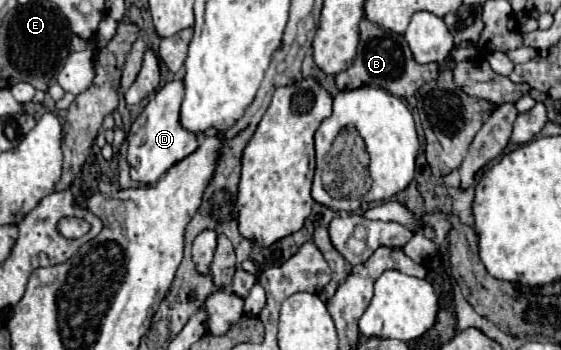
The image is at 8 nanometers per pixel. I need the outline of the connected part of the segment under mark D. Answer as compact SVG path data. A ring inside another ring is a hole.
M182 81L166 83L160 91L156 91L154 99L146 105L146 109L144 109L146 123L142 127L134 125L134 129L128 133L128 141L132 141L130 147L136 153L134 157L128 159L130 177L136 183L156 185L168 173L170 167L174 167L178 161L182 161L184 157L188 157L190 153L194 153L198 149L196 135L186 131L180 125L180 103L182 103L182 97L184 97ZM138 143L142 143L140 151L138 151Z

